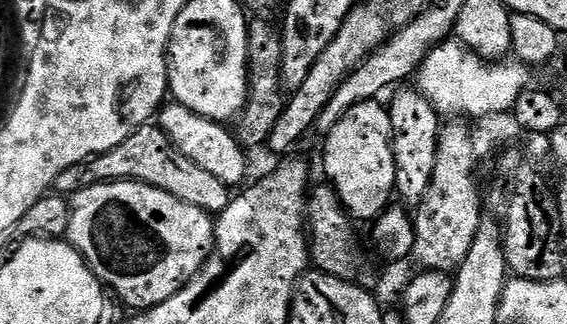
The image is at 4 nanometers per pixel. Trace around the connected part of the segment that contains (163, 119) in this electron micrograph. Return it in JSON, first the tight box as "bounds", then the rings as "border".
{"bounds":[157,103,248,187],"border":[[[178,103],[164,104],[157,114],[157,124],[173,143],[173,147],[177,147],[177,151],[181,151],[185,159],[197,163],[201,171],[209,171],[209,175],[221,179],[221,183],[228,187],[242,186],[248,180],[244,146],[239,144],[239,138],[232,130],[231,133],[227,130],[230,128],[226,124],[205,119],[197,115],[197,111],[189,111],[189,107]]]}

